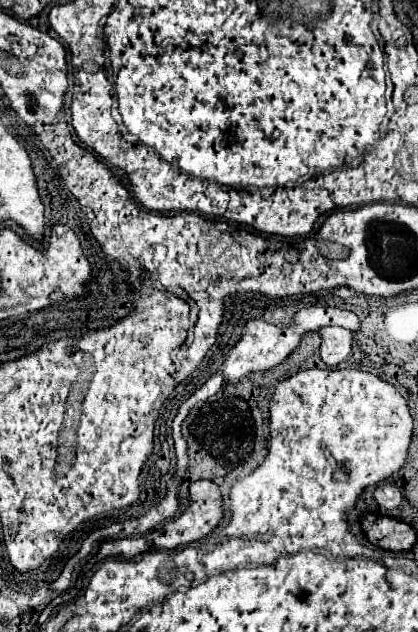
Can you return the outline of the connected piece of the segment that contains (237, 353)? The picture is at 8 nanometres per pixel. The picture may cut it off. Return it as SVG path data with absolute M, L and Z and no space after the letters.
M309 306L309 308L303 308L295 314L293 322L287 324L287 326L275 326L275 324L267 324L263 320L251 320L247 322L245 330L243 330L243 336L241 340L235 344L235 348L231 350L229 358L223 362L221 366L221 374L212 375L196 392L188 398L181 406L179 406L179 412L175 416L175 428L173 428L173 440L175 440L175 452L177 452L177 477L183 477L189 466L189 454L187 454L187 440L183 438L181 434L181 422L187 418L189 410L195 406L199 401L208 400L211 396L214 396L219 390L222 389L226 382L239 382L243 380L249 372L265 372L265 370L271 370L275 366L279 366L283 360L287 360L287 356L301 344L303 336L307 332L313 332L321 326L327 326L327 324L337 324L337 326L343 326L343 328L349 328L353 332L357 332L361 328L361 320L357 318L355 312L351 310L341 310L341 308L331 308L331 306Z

